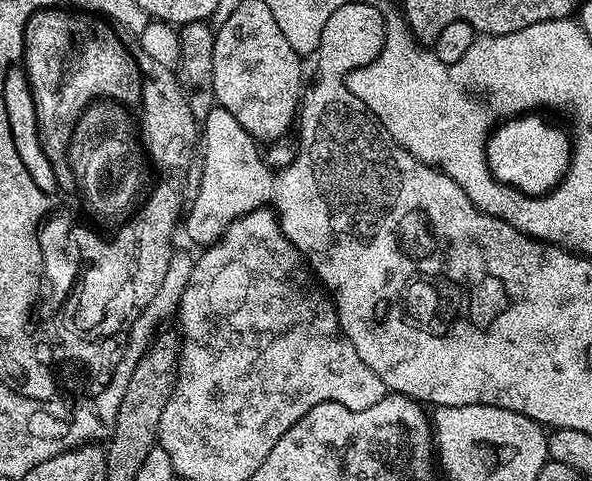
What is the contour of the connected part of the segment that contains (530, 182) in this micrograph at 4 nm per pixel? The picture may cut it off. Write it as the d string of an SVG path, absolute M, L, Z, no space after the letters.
M516 116L500 125L486 142L486 163L494 178L519 193L531 196L553 190L570 165L572 142L569 135L550 128L538 116Z

